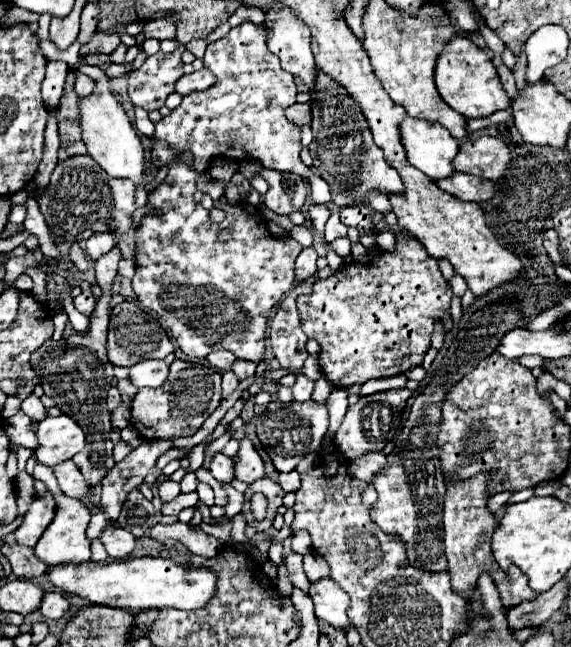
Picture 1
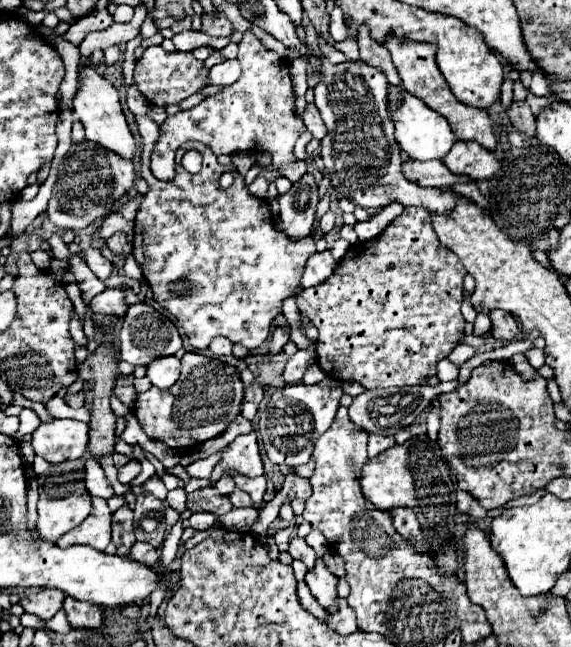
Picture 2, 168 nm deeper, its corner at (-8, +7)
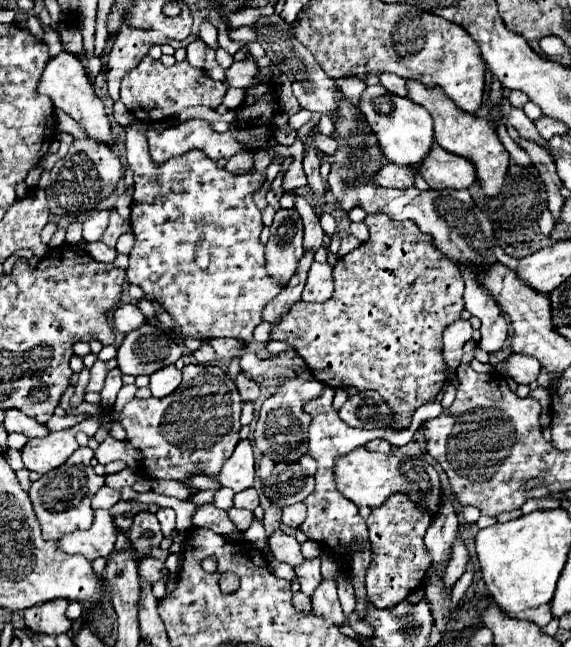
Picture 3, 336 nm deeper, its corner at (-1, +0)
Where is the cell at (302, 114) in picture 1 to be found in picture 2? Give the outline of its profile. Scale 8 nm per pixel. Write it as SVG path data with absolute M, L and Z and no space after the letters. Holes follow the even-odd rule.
M313 103L305 109L305 113L303 113L303 123L305 123L305 127L313 133L315 139L321 141L321 139L327 135L327 127L325 127L325 123L323 123L323 119L321 119L321 115L319 115L319 111L317 111L317 107L315 107Z

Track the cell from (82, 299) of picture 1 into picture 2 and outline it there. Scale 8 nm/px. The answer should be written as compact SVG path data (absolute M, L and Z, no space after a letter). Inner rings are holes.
M105 289L103 293L95 295L91 301L91 311L95 315L105 315L105 317L125 317L129 305L125 303L125 293L117 289Z

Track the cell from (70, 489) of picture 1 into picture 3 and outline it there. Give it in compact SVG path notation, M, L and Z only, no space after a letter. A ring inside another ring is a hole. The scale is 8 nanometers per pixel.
M106 484L96 492L96 496L92 498L92 510L98 510L98 508L110 508L110 506L114 506L116 502L120 500L120 492L118 490L112 490L112 488L108 488Z

